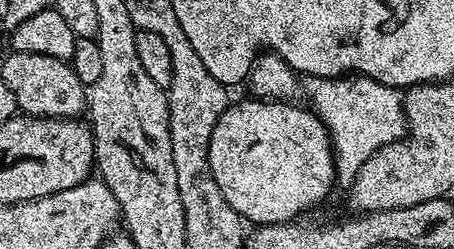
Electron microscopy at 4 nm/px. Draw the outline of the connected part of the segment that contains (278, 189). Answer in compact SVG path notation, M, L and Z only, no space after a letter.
M245 98L239 104L231 103L220 114L220 122L216 122L216 130L212 130L212 142L208 146L208 162L212 166L212 178L216 178L216 186L220 186L220 194L224 194L224 202L236 210L243 221L251 225L261 226L263 224L288 224L299 219L301 212L314 208L330 192L330 187L335 187L336 177L334 175L334 158L330 142L330 131L324 126L324 122L318 117L318 113L309 107L297 108L294 102L271 102L261 98Z

